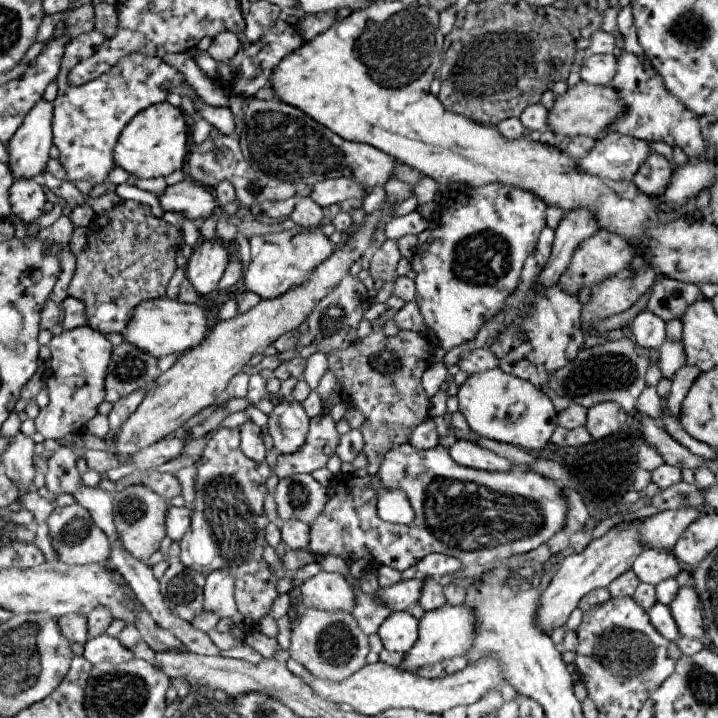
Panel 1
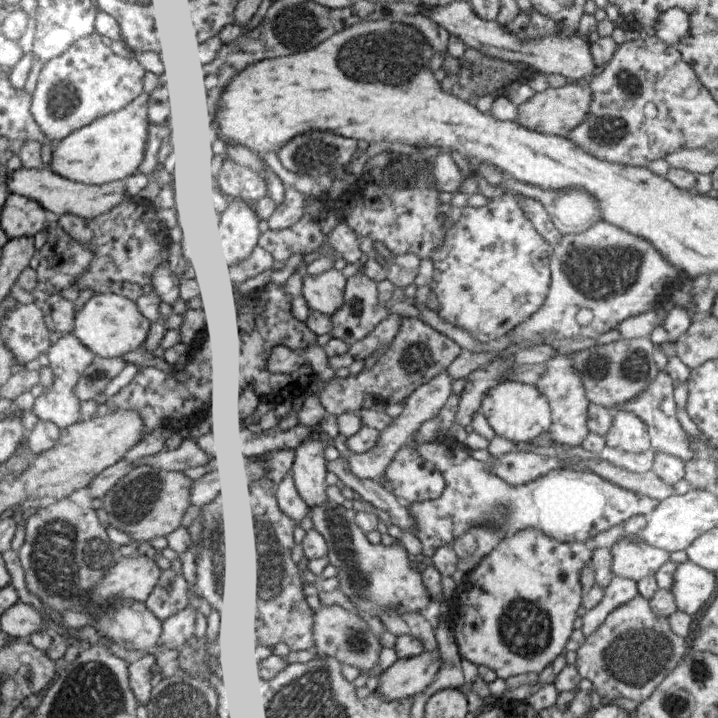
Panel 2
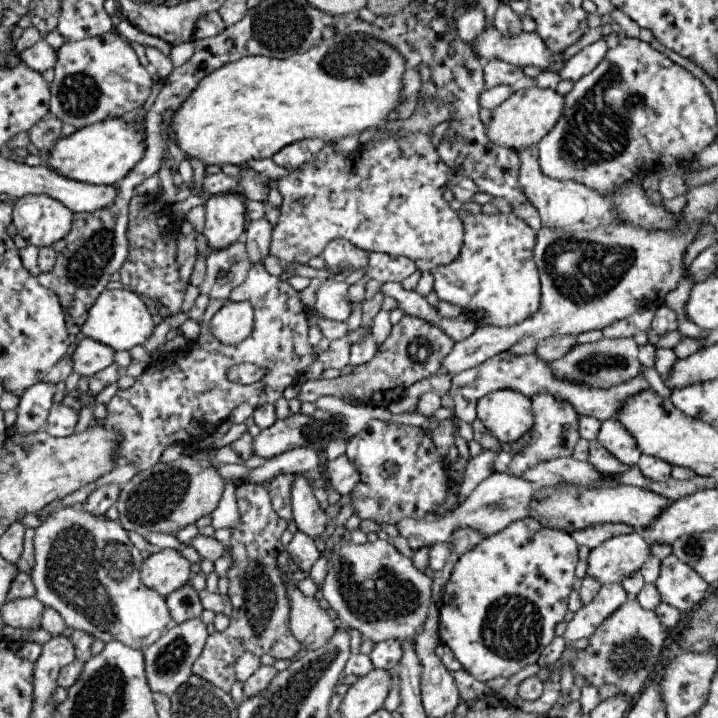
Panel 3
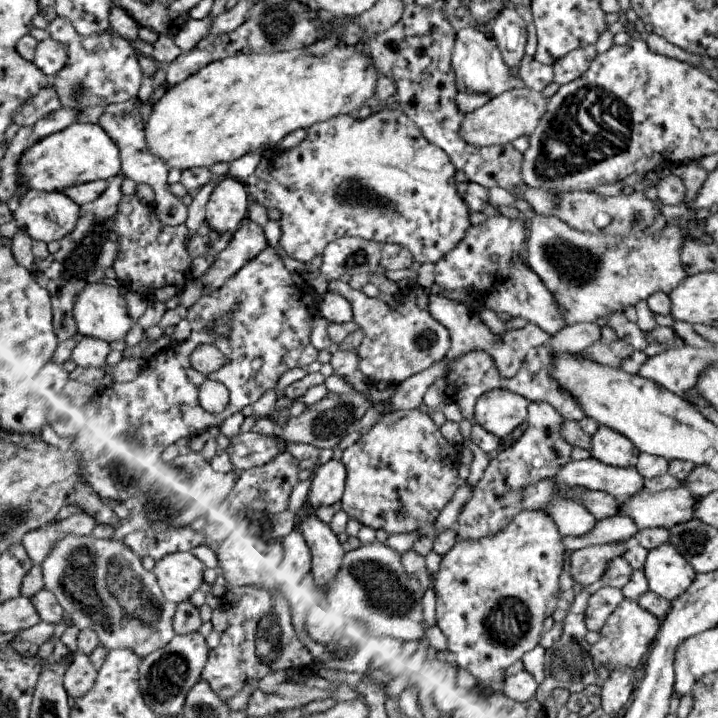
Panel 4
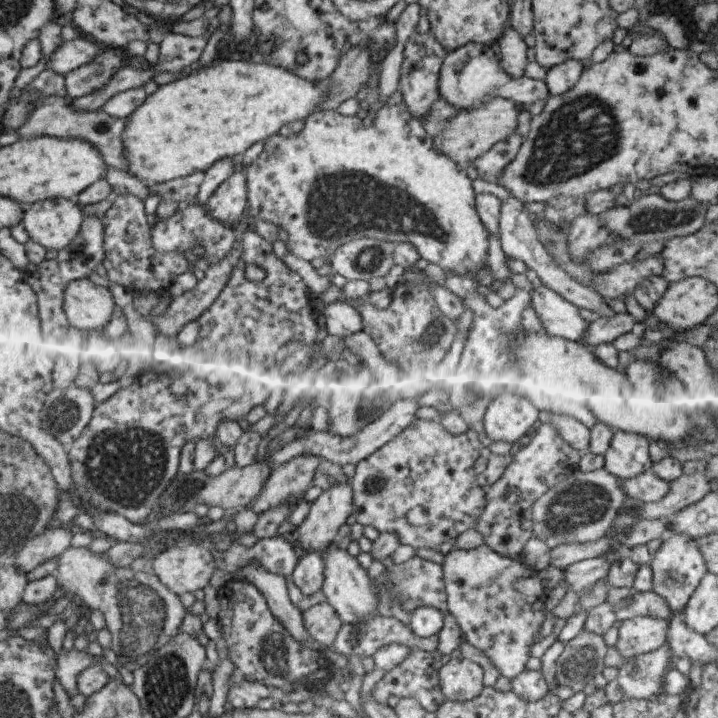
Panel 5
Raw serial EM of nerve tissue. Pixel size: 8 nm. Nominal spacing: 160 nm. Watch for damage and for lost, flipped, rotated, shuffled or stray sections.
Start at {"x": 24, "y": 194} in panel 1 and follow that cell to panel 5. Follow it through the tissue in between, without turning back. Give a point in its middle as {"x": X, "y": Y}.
{"x": 53, "y": 223}

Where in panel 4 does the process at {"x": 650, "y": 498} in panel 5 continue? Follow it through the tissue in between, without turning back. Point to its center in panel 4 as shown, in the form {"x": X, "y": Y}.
{"x": 622, "y": 482}

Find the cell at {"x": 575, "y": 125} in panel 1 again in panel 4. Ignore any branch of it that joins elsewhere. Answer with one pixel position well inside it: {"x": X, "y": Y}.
{"x": 515, "y": 113}

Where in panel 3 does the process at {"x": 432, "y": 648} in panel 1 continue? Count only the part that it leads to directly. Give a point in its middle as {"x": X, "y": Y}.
{"x": 365, "y": 697}

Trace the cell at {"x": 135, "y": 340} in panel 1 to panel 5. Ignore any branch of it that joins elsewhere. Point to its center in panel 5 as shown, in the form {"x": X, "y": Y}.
{"x": 86, "y": 305}

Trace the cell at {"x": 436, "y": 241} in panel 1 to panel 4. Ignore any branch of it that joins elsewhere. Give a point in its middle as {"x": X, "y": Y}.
{"x": 488, "y": 264}

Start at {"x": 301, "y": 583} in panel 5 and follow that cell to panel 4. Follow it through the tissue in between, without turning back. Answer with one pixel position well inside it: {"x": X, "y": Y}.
{"x": 296, "y": 560}

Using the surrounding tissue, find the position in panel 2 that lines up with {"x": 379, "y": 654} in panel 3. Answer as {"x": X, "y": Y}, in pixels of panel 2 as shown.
{"x": 398, "y": 652}

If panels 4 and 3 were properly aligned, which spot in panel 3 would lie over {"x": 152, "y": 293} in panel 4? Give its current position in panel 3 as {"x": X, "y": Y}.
{"x": 157, "y": 297}

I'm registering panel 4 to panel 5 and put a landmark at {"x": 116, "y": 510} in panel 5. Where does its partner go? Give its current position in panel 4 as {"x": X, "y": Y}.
{"x": 114, "y": 513}

